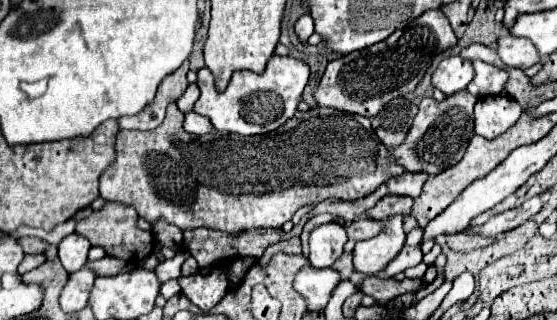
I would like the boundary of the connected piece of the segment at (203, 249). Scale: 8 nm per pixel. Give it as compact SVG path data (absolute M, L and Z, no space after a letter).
M327 199L317 205L305 215L298 224L294 225L291 232L285 232L281 228L253 228L253 230L247 230L247 232L219 232L219 230L209 230L209 228L195 228L195 230L187 230L183 232L183 248L191 252L191 256L199 262L199 268L205 270L205 268L211 268L215 262L223 262L223 260L233 260L233 258L243 258L243 256L255 256L259 258L265 248L273 242L279 242L279 240L287 240L291 236L300 235L305 223L314 215L321 213L334 213L337 214L339 201Z

